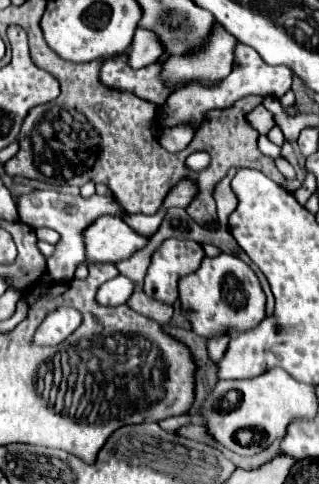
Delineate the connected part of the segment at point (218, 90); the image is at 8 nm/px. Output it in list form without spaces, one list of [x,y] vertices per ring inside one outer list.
[[[237,43],[237,47],[235,47],[235,61],[237,61],[237,67],[217,87],[189,85],[185,89],[179,89],[173,95],[169,95],[167,103],[161,107],[161,113],[157,113],[159,125],[165,127],[165,129],[171,129],[171,127],[177,127],[177,125],[189,125],[189,127],[197,129],[197,127],[201,127],[201,123],[205,123],[207,111],[233,107],[235,101],[239,101],[239,99],[243,99],[247,95],[273,95],[273,97],[283,97],[291,89],[293,73],[291,73],[289,67],[283,67],[283,65],[281,67],[265,65],[259,59],[257,51],[253,51],[251,47],[247,47],[243,43]]]

